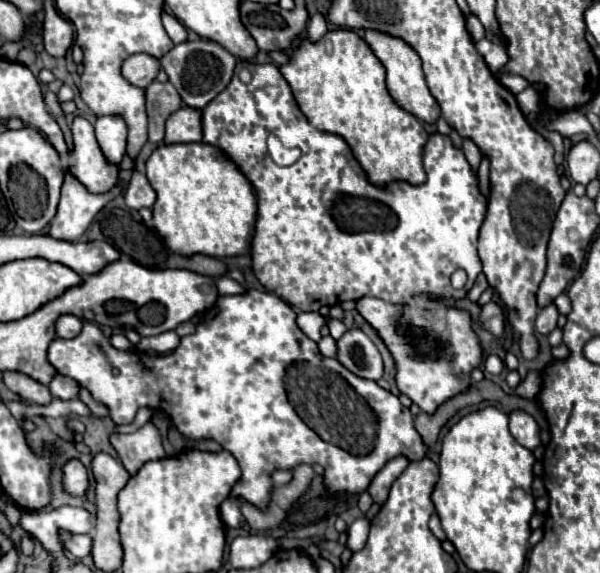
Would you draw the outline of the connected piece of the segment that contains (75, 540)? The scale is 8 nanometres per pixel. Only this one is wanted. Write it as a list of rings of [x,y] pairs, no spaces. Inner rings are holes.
[[[61,531],[59,533],[63,545],[67,551],[71,551],[75,557],[87,557],[91,551],[91,537],[89,535],[71,535]]]

